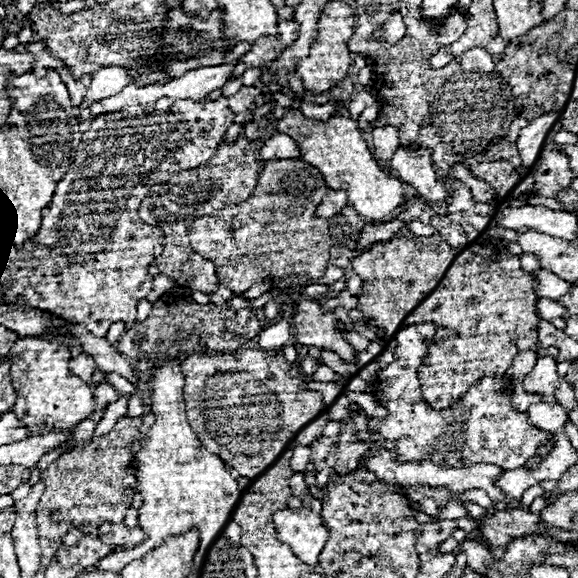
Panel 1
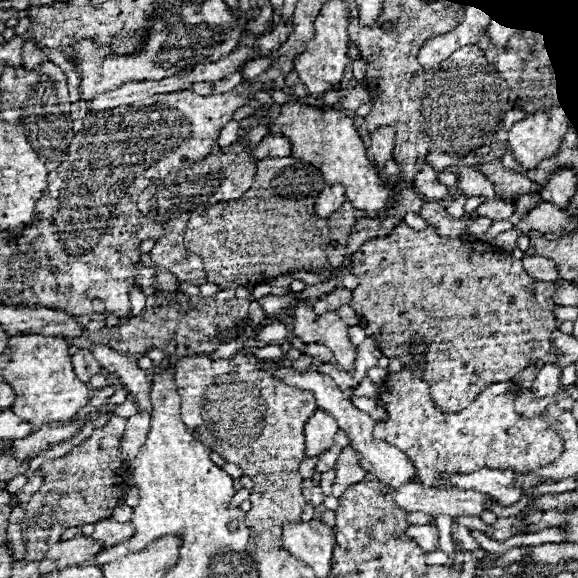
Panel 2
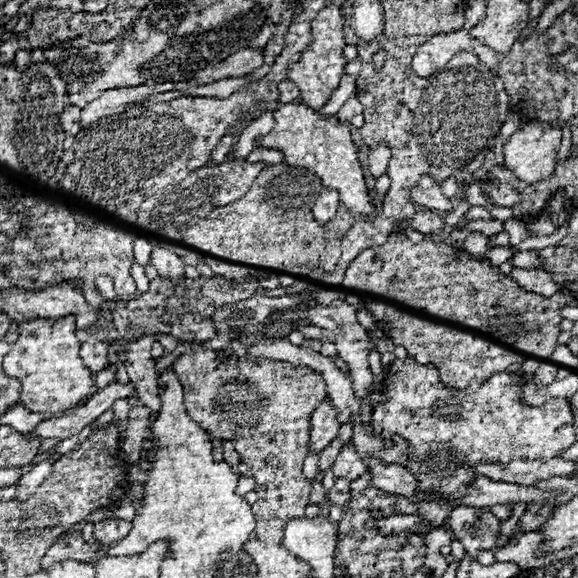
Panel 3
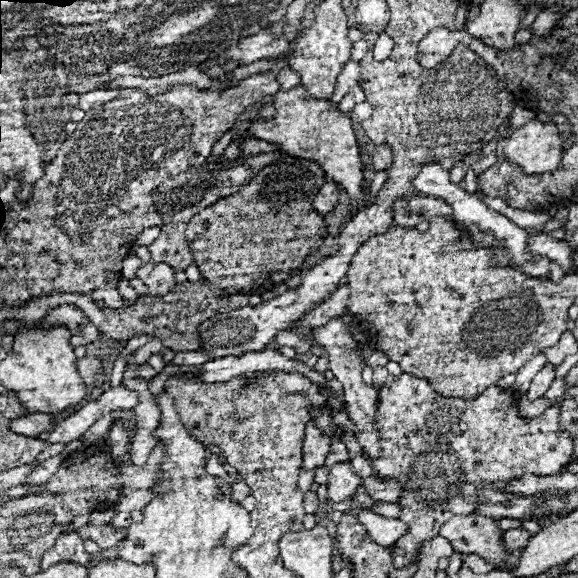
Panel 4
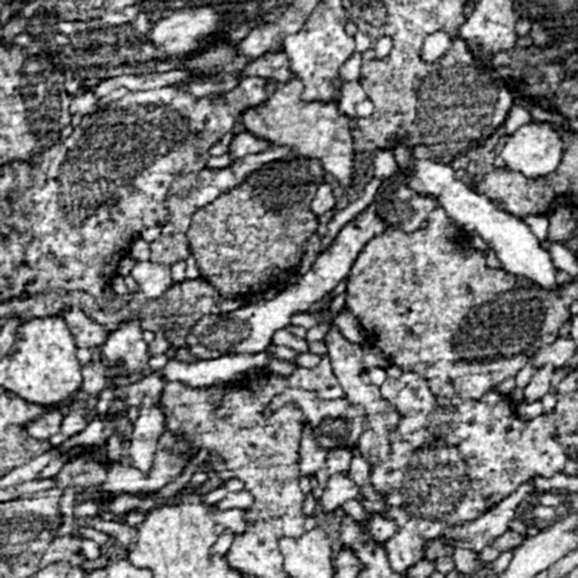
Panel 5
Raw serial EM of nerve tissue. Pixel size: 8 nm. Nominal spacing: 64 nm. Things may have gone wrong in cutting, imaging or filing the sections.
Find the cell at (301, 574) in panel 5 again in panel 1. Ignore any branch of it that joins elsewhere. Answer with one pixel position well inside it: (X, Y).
(303, 530)

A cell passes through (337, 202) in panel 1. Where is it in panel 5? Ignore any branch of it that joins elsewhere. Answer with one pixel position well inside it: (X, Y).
(325, 201)

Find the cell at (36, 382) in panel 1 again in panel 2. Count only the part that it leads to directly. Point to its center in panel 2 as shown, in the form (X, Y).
(47, 393)

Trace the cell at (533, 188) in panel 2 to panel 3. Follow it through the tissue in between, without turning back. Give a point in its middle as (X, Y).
(502, 196)

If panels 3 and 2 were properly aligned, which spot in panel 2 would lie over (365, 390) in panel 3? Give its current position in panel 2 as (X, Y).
(359, 404)

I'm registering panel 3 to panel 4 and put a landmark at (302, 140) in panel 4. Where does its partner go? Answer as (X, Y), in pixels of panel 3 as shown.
(299, 148)

